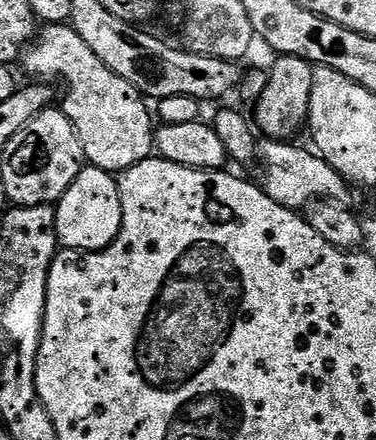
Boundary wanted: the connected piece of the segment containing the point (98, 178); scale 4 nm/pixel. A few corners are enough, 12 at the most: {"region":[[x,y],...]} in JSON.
{"region":[[83,167],[54,208],[59,245],[98,252],[118,237],[118,181]]}

